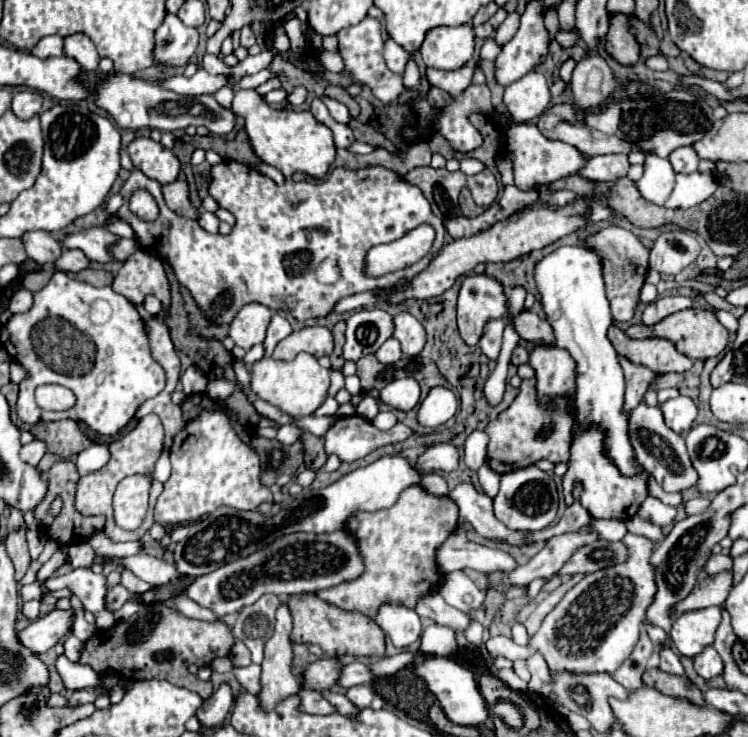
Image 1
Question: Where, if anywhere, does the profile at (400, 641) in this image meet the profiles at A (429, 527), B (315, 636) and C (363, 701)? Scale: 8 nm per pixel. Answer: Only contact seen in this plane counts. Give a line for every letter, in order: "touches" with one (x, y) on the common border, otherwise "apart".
A: touches (392, 601)
B: touches (380, 627)
C: apart

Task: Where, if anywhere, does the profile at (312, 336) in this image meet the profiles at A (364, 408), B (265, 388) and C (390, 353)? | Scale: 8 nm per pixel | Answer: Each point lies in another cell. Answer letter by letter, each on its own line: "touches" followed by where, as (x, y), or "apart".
A: apart
B: touches (295, 356)
C: apart

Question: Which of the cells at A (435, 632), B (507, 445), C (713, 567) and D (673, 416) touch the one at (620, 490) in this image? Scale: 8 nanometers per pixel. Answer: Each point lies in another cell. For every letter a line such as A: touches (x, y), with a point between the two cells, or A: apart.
A: apart
B: touches (569, 452)
C: apart
D: apart

